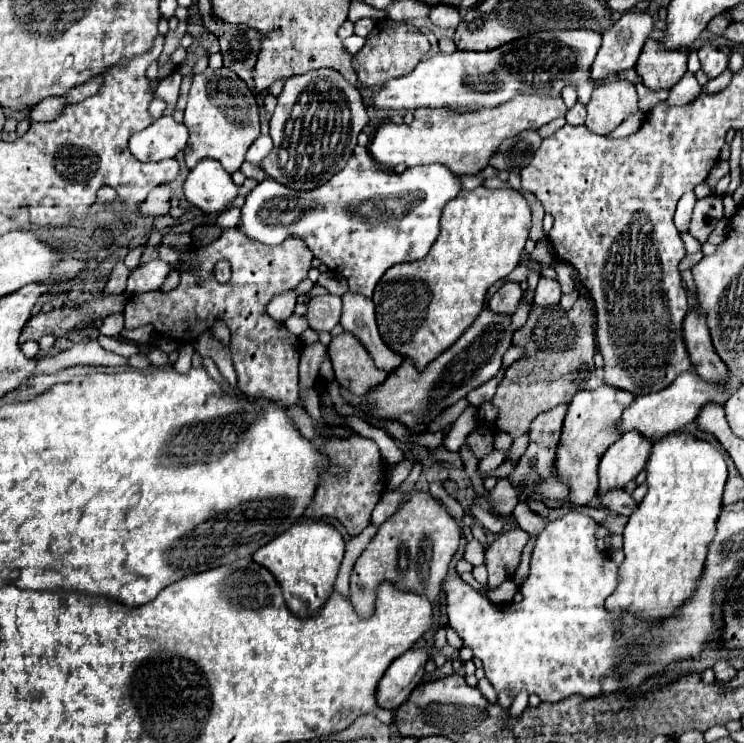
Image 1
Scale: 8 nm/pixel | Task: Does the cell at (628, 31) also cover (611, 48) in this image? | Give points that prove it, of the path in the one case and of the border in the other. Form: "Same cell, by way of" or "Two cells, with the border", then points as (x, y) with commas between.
Same cell, by way of (621, 41)

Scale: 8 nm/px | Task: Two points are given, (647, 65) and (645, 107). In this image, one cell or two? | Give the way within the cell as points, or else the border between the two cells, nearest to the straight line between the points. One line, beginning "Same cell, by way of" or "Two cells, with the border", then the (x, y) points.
Two cells, with the border (641, 82), (644, 83), (644, 85), (646, 85), (648, 89), (653, 89), (654, 91), (669, 90)

